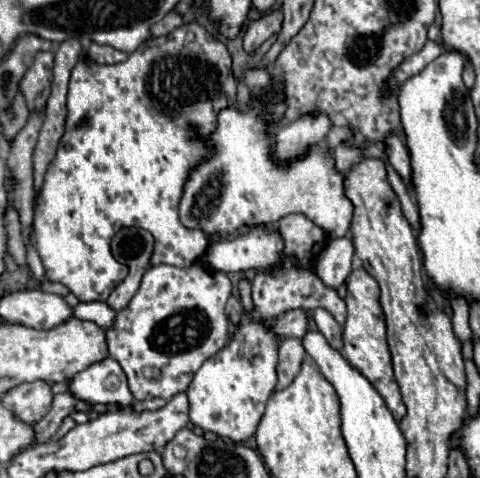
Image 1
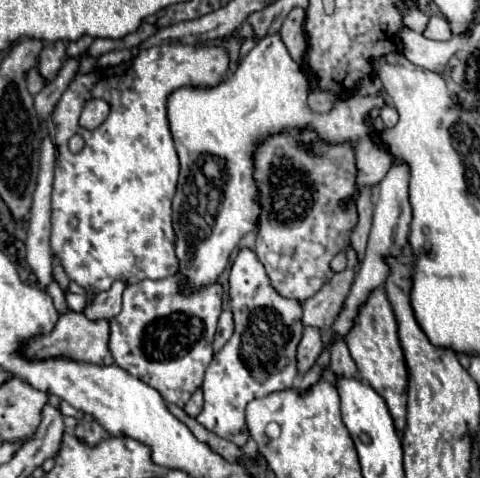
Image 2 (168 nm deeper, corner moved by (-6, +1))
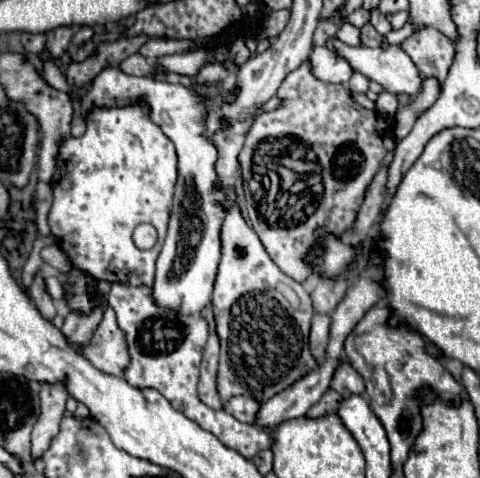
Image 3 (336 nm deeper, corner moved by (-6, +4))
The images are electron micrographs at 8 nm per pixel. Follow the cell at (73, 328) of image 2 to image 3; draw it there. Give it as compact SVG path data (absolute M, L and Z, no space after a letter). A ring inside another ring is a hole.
M106 306L100 326L96 328L92 342L84 348L84 356L102 372L112 376L122 376L128 368L128 344L124 332L118 328L114 310Z

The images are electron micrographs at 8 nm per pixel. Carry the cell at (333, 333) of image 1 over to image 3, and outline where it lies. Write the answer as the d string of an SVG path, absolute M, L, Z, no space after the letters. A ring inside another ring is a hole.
M344 362L336 368L332 384L332 390L336 390L342 398L348 398L352 394L364 394L364 380L362 376L352 368L350 362Z

